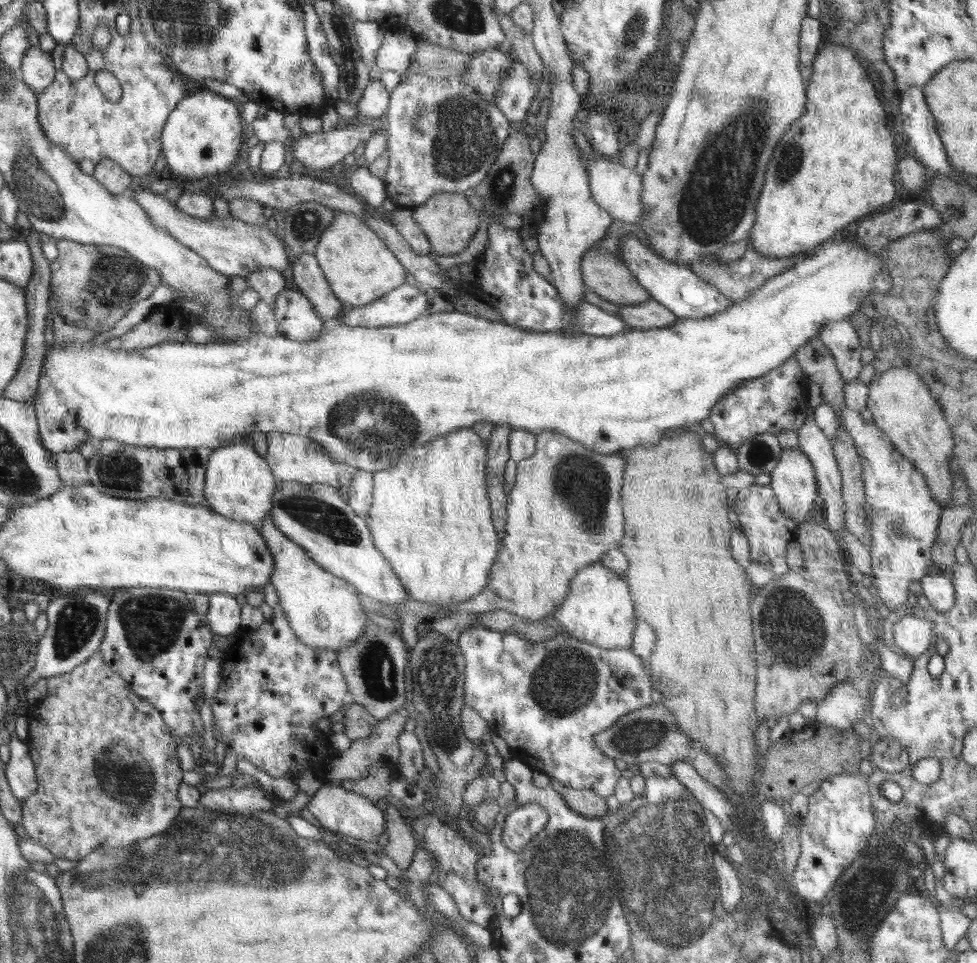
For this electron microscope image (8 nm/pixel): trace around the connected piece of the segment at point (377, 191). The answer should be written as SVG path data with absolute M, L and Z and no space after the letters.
M354 167L350 177L350 186L368 205L380 208L387 198L386 186L382 179L377 178L366 168Z

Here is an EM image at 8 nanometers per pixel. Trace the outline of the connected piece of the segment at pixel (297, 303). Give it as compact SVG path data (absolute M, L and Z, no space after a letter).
M289 287L277 296L273 313L281 334L296 342L318 338L325 326L311 299Z

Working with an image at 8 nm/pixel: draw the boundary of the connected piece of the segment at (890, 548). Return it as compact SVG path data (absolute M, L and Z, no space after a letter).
M843 406L840 422L853 438L863 468L862 480L865 502L870 513L873 545L870 556L872 557L872 574L874 574L875 583L872 587L877 590L880 602L890 611L894 611L907 604L910 584L919 581L933 571L932 546L936 542L940 526L940 513L943 508L933 499L925 476L908 458L896 450L889 436L886 436L886 433L883 433L873 420L865 421L858 412Z

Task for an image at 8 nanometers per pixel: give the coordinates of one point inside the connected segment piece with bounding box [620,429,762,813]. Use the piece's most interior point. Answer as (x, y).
(703, 662)

